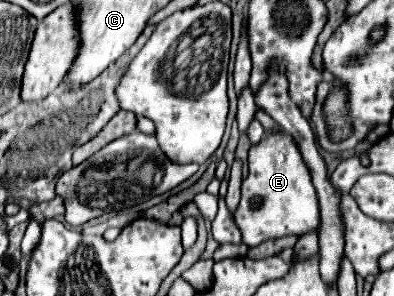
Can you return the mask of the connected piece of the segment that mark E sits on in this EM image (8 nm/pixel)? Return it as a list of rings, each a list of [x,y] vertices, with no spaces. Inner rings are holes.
[[[270,134],[260,144],[250,148],[248,178],[242,182],[242,198],[234,212],[234,220],[242,232],[242,242],[246,246],[258,246],[264,240],[290,234],[304,236],[310,230],[318,230],[320,212],[312,178],[296,142],[288,134]],[[254,196],[262,198],[262,206],[258,210],[250,208],[250,198]]]

